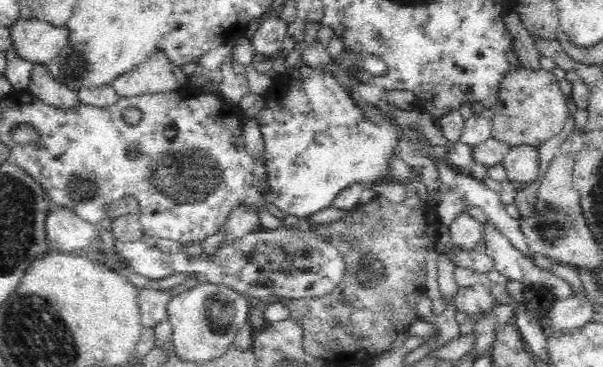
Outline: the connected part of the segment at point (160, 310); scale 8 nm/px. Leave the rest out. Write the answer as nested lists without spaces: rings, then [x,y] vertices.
[[[139,289],[138,297],[144,327],[157,326],[164,318],[168,318],[169,303],[174,297],[169,291]]]

